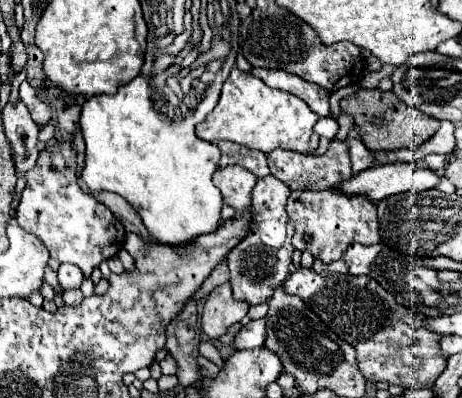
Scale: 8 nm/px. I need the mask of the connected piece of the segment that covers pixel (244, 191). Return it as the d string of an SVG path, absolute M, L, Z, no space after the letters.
M227 166L213 174L213 184L219 188L223 202L243 214L249 208L251 188L257 184L257 176L241 166Z

